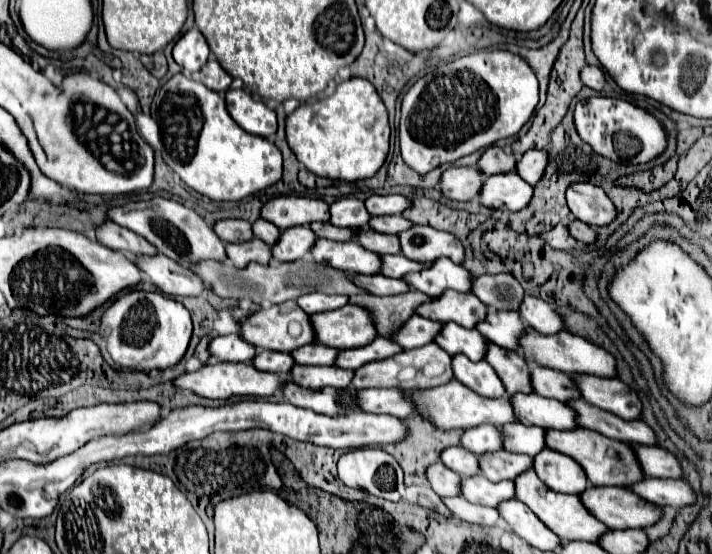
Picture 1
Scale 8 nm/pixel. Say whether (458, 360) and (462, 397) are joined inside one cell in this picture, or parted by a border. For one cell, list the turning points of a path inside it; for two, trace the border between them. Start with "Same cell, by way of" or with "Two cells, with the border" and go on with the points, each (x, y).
Two cells, with the border (454, 378), (457, 381), (460, 381), (464, 386), (467, 386), (469, 389), (472, 389), (472, 392), (478, 393), (481, 397), (503, 398), (507, 396)

